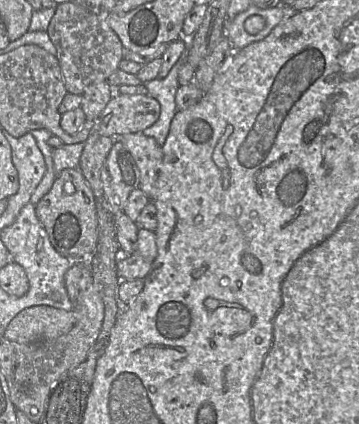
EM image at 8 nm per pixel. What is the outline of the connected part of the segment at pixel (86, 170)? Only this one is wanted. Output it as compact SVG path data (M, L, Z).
M94 130L84 142L78 169L91 187L95 200L104 198L101 169L113 143L114 138L101 135L97 130Z

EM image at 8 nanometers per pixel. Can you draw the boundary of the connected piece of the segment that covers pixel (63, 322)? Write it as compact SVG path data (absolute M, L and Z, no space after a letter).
M40 305L20 311L8 324L3 337L18 343L52 340L68 333L76 323L76 311Z

